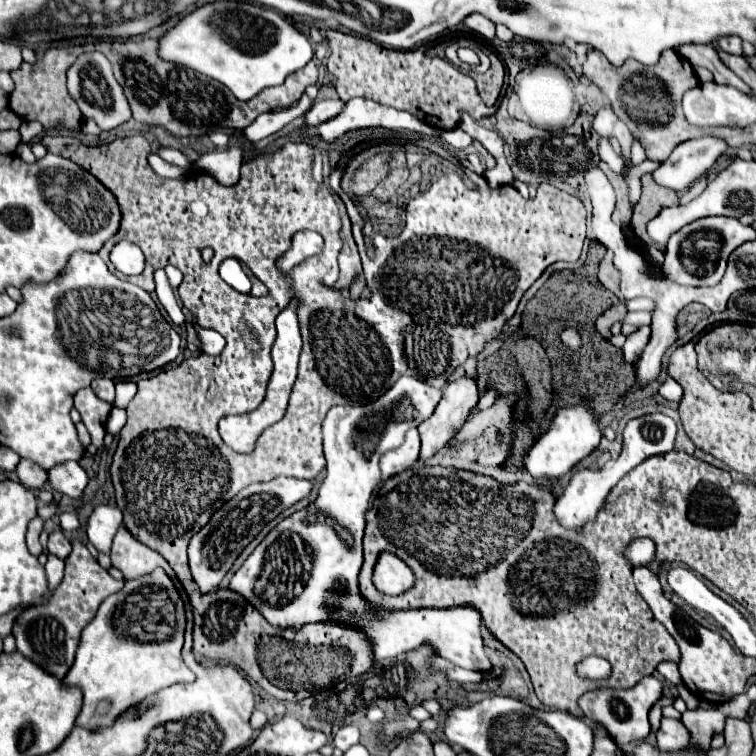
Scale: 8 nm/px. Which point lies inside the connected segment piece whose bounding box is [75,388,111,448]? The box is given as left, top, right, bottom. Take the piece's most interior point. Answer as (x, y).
(94, 412)

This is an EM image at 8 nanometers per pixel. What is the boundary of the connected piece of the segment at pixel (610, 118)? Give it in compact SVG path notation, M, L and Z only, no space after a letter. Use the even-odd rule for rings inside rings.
M611 106L607 108L601 108L593 120L593 128L595 132L599 132L601 136L605 138L617 138L622 148L622 157L625 162L631 161L631 145L634 140L631 132L629 132L627 126L611 112Z

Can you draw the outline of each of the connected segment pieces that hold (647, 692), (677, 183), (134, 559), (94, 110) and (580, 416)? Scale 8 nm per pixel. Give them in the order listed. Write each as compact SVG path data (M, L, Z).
M643 676L641 682L637 682L633 688L627 688L627 690L599 688L599 690L585 692L579 698L579 706L583 708L583 714L589 720L605 724L611 740L645 740L647 734L651 732L647 714L653 702L661 696L661 692L663 692L663 684L655 676Z
M717 136L685 140L653 172L653 180L673 192L683 192L701 178L727 148L727 142Z
M123 526L119 528L119 532L113 540L111 562L115 568L119 568L123 572L125 580L135 580L139 576L145 576L145 574L153 572L153 568L163 568L167 574L171 574L171 568L163 560L163 556L159 556L151 548L139 544Z
M91 52L91 54L81 54L71 68L67 70L67 88L71 96L75 98L81 114L85 118L93 118L101 130L111 130L131 118L131 108L129 102L123 94L123 88L113 76L113 66L111 62L101 54L101 52Z
M583 400L581 404L561 408L557 412L549 430L529 448L529 452L523 456L523 462L525 462L527 472L535 480L549 480L549 482L561 480L565 474L569 474L569 470L573 466L577 466L583 458L587 458L589 454L593 454L599 448L599 440L601 440L601 432L593 418L591 404L587 400Z

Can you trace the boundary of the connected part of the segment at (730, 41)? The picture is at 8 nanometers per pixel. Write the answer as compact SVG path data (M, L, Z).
M727 36L723 40L717 40L717 46L727 52L727 54L743 54L743 48L741 48L741 40L737 36Z

